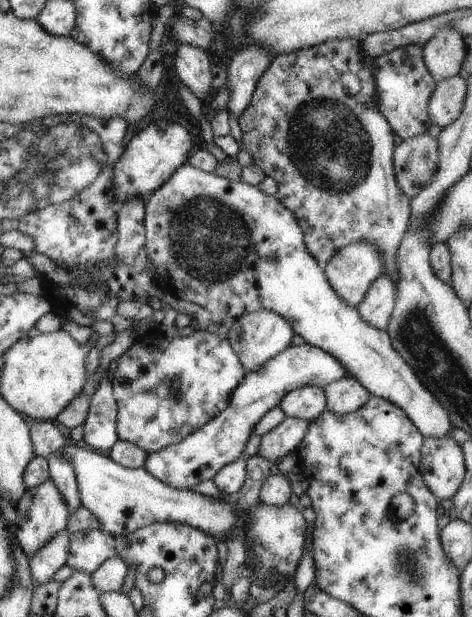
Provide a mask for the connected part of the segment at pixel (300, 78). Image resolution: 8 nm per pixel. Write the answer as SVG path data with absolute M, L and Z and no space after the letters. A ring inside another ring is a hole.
M344 38L337 40L325 40L323 44L311 46L311 48L303 48L303 50L295 50L295 52L287 52L287 54L279 54L271 59L271 62L266 66L263 74L259 77L255 90L251 95L249 104L243 110L241 118L238 120L238 126L241 131L241 142L239 146L249 154L252 158L252 163L263 172L265 176L273 178L277 186L277 191L274 197L281 203L297 220L301 232L303 232L303 242L307 252L320 264L324 265L330 258L341 248L345 248L351 242L359 242L359 240L367 240L371 244L377 246L377 250L381 252L381 260L383 260L383 270L381 274L387 274L395 284L397 284L397 266L395 265L395 252L401 237L405 234L407 228L407 220L409 220L409 205L410 199L407 198L399 190L397 186L393 165L392 165L392 152L393 152L393 138L394 132L387 124L387 121L377 108L377 92L375 92L375 82L373 82L373 60L369 58L361 46L359 46L359 38ZM344 72L354 74L361 84L361 89L353 96L345 94L339 77Z

